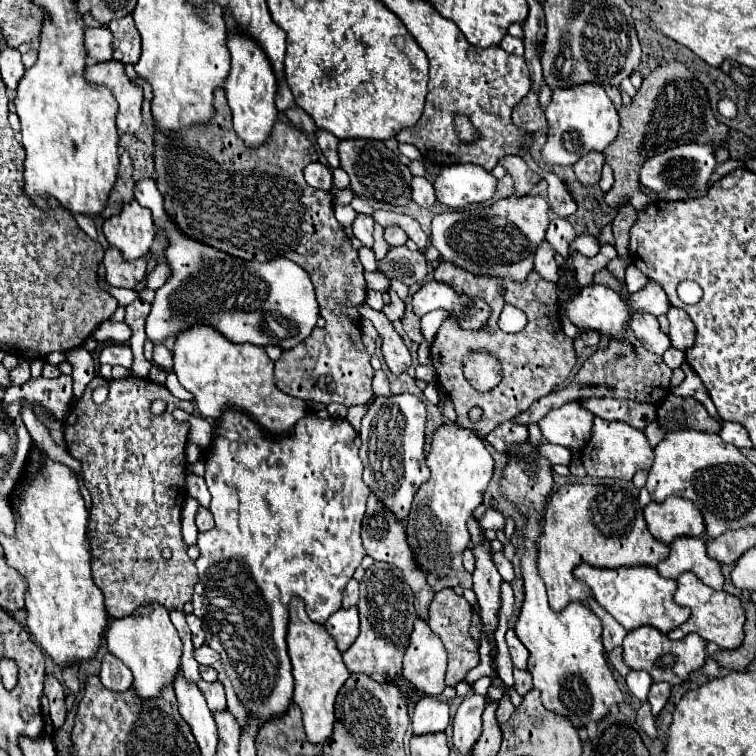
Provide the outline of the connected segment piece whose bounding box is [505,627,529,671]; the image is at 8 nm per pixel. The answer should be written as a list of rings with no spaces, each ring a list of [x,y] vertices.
[[[513,627],[507,631],[505,639],[507,639],[507,645],[509,645],[509,653],[511,653],[511,661],[513,661],[513,665],[515,665],[517,669],[527,671],[529,651],[527,651],[527,647],[515,637],[515,629],[513,629]]]

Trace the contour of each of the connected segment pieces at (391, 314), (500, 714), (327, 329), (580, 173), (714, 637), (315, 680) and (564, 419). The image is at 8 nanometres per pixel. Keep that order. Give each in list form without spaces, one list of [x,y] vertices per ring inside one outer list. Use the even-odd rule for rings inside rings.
[[[395,291],[389,293],[391,295],[391,303],[385,305],[381,311],[387,315],[389,321],[399,321],[403,317],[403,311],[405,311],[405,303],[399,299],[399,295]]]
[[[503,695],[503,699],[499,701],[499,707],[497,707],[497,721],[499,721],[499,723],[505,723],[505,721],[511,717],[513,711],[515,711],[513,703],[509,701],[507,695]]]
[[[225,91],[215,93],[217,117],[211,125],[197,125],[179,133],[155,133],[155,171],[157,185],[165,197],[165,209],[179,221],[179,227],[189,237],[195,237],[211,247],[217,247],[233,257],[251,261],[273,261],[287,257],[301,265],[315,285],[321,315],[327,319],[325,327],[315,327],[313,333],[289,353],[283,353],[275,363],[275,385],[303,401],[319,403],[341,403],[345,407],[367,405],[373,399],[371,389],[371,355],[367,353],[361,339],[361,315],[359,305],[365,303],[367,287],[363,279],[363,265],[359,263],[357,251],[351,247],[351,239],[343,233],[343,227],[333,217],[333,201],[329,191],[311,189],[303,179],[307,163],[317,161],[317,151],[309,139],[279,121],[273,129],[273,137],[267,139],[259,149],[247,149],[233,131],[233,117],[225,97]]]
[[[587,153],[587,157],[581,157],[573,169],[583,185],[597,185],[601,179],[601,167],[603,153]]]
[[[683,573],[679,579],[677,579],[679,587],[677,587],[677,593],[675,593],[675,601],[679,605],[685,605],[691,609],[691,617],[679,625],[679,631],[681,633],[669,633],[671,639],[681,639],[685,637],[687,633],[699,633],[705,641],[713,641],[717,643],[721,649],[735,649],[743,643],[743,625],[745,625],[745,609],[741,607],[741,601],[739,597],[735,595],[729,595],[725,591],[711,591],[699,577],[695,577],[695,573]]]
[[[293,597],[289,603],[287,647],[289,647],[289,657],[293,663],[293,677],[295,677],[293,701],[301,707],[305,733],[311,743],[325,743],[333,735],[333,723],[335,723],[333,705],[335,705],[335,697],[339,689],[349,677],[349,671],[343,665],[341,653],[335,647],[333,637],[327,633],[323,625],[313,623],[307,617],[305,605],[299,597]]]
[[[567,403],[559,409],[549,411],[541,421],[539,429],[549,443],[567,447],[567,449],[581,449],[589,441],[593,417],[583,405]]]

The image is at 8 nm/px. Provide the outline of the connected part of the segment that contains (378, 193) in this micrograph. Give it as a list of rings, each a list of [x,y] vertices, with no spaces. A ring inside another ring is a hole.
[[[343,139],[339,143],[339,159],[341,167],[351,177],[351,189],[355,195],[373,199],[379,203],[391,203],[391,205],[407,205],[411,203],[411,171],[409,165],[401,161],[399,151],[389,151],[383,141],[373,139]]]

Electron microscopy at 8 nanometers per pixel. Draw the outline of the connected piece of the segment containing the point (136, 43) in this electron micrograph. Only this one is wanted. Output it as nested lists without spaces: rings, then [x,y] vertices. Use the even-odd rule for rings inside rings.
[[[127,15],[123,19],[111,21],[109,29],[113,33],[113,59],[121,63],[137,63],[141,55],[141,39],[135,29],[133,17]]]

